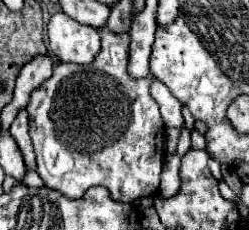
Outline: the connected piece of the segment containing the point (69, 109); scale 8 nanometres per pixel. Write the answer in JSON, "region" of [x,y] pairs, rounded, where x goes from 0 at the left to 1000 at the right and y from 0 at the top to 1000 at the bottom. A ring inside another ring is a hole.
{"region":[[[406,122],[406,217],[398,217],[390,252],[365,278],[349,278],[349,287],[229,278],[213,296],[213,330],[181,357],[181,374],[165,374],[165,383],[149,383],[133,400],[124,443],[108,452],[124,609],[133,609],[141,687],[149,687],[149,757],[165,765],[165,783],[181,791],[189,817],[229,826],[229,835],[245,835],[269,861],[325,861],[349,835],[349,817],[365,817],[365,809],[422,809],[422,817],[438,817],[454,870],[526,887],[526,878],[550,878],[558,861],[606,852],[639,817],[647,722],[655,722],[655,687],[663,687],[663,643],[655,643],[655,617],[663,617],[663,539],[647,530],[647,496],[631,504],[631,443],[598,409],[606,330],[598,339],[566,339],[566,348],[534,348],[510,322],[510,226],[518,226],[518,148],[446,148],[430,122]]]}

